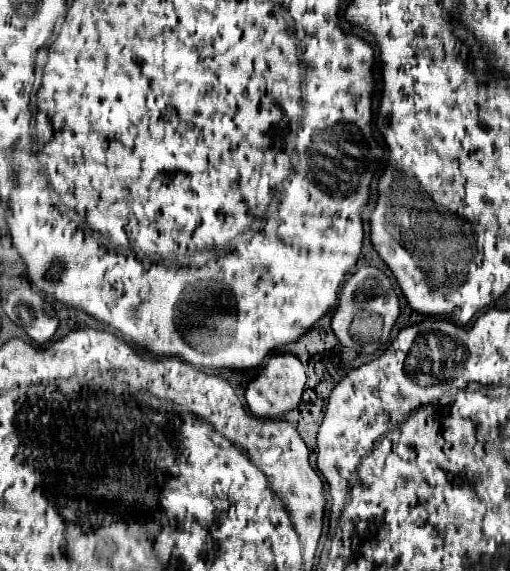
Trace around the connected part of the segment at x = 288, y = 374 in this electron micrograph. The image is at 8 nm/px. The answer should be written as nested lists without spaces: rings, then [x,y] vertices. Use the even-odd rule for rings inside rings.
[[[290,352],[274,354],[268,358],[268,362],[254,374],[254,378],[246,386],[248,408],[252,410],[254,416],[260,416],[260,418],[280,416],[298,406],[304,384],[306,384],[306,372],[304,372],[300,360]]]

